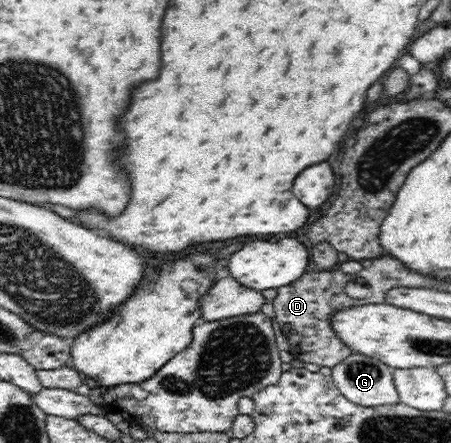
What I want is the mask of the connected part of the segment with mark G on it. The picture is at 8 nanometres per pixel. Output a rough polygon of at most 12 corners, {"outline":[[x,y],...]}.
{"outline":[[354,352],[331,368],[352,403],[400,403],[391,369]]}

